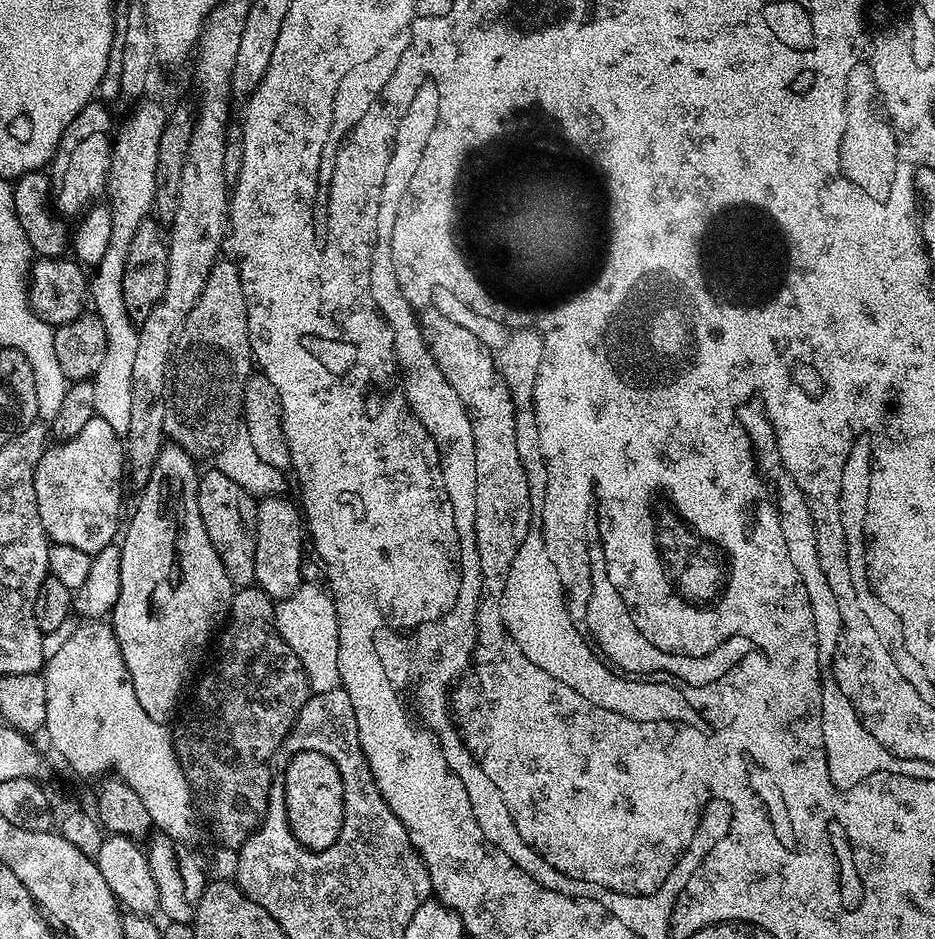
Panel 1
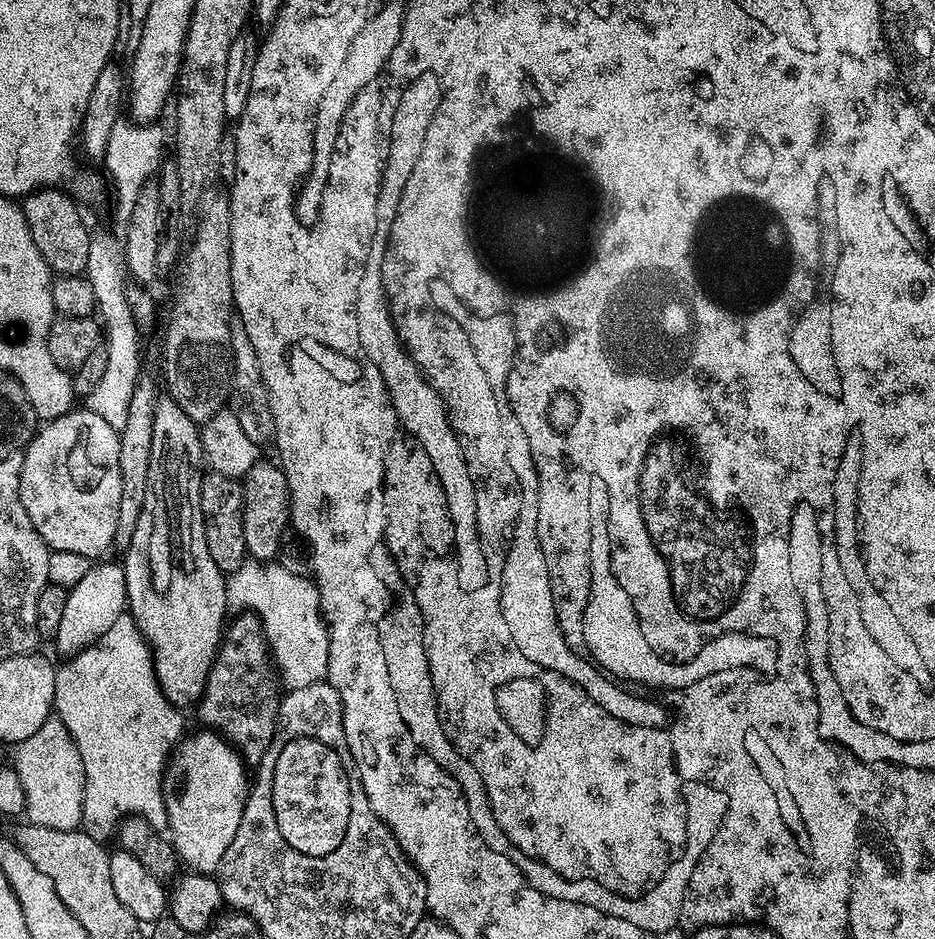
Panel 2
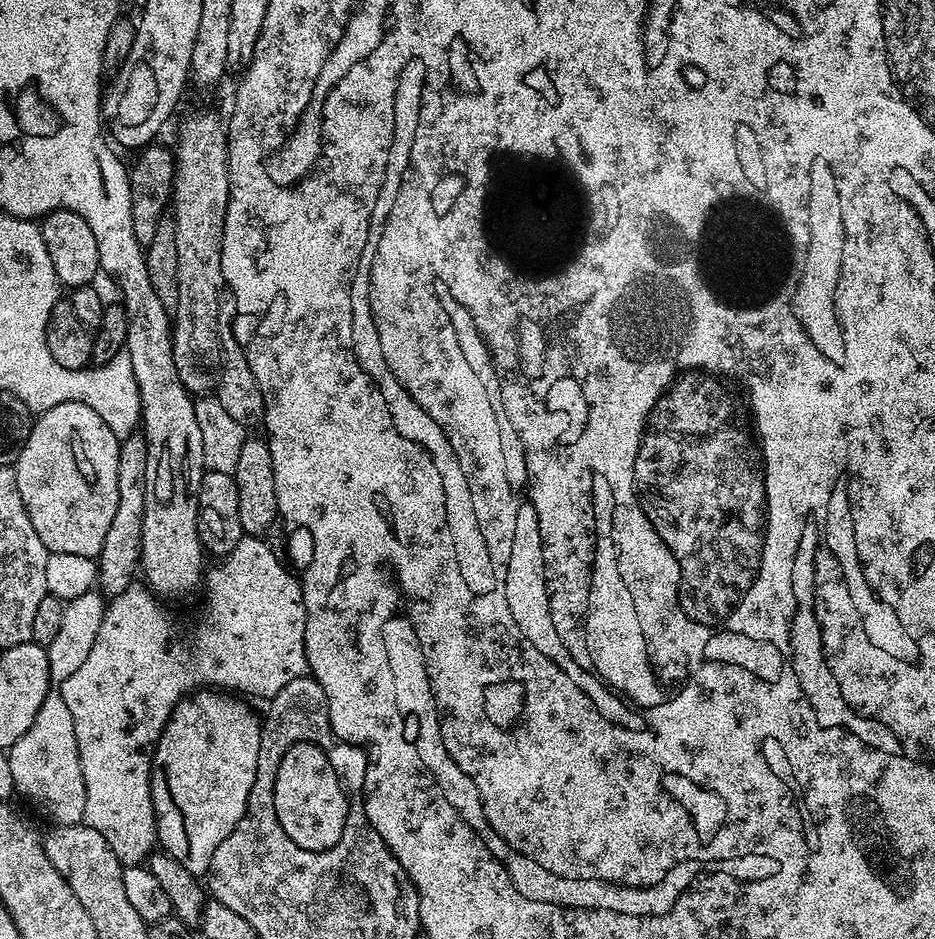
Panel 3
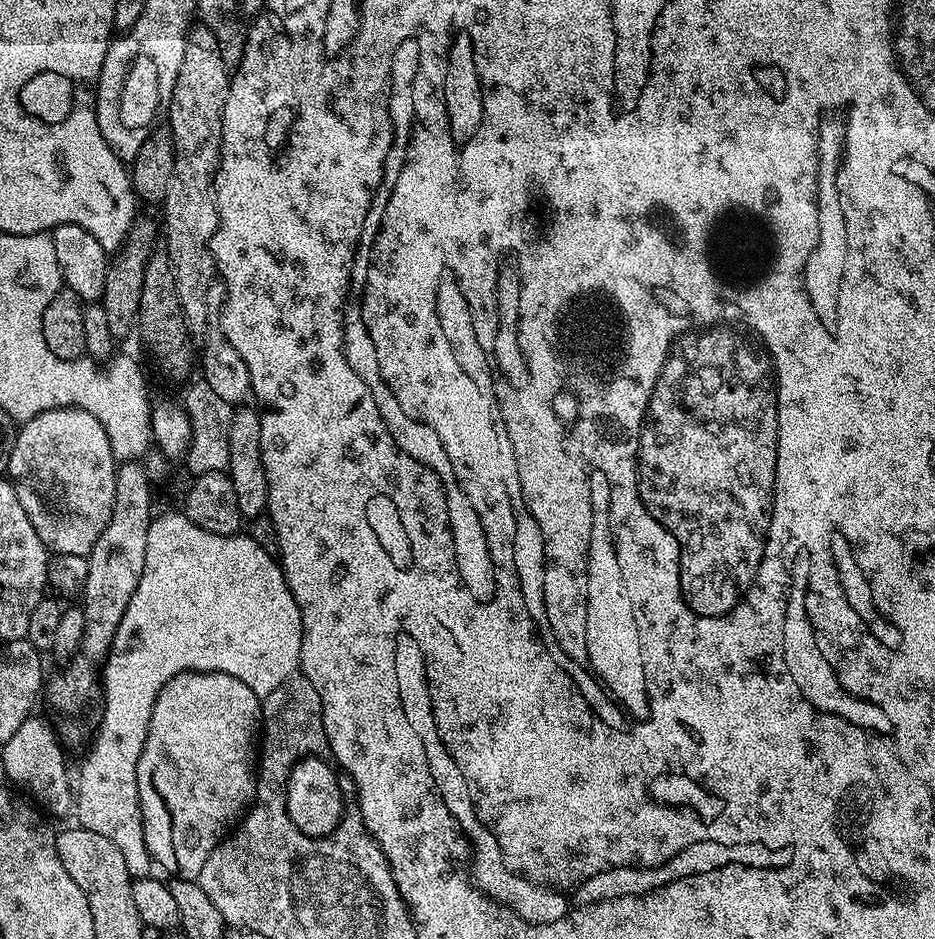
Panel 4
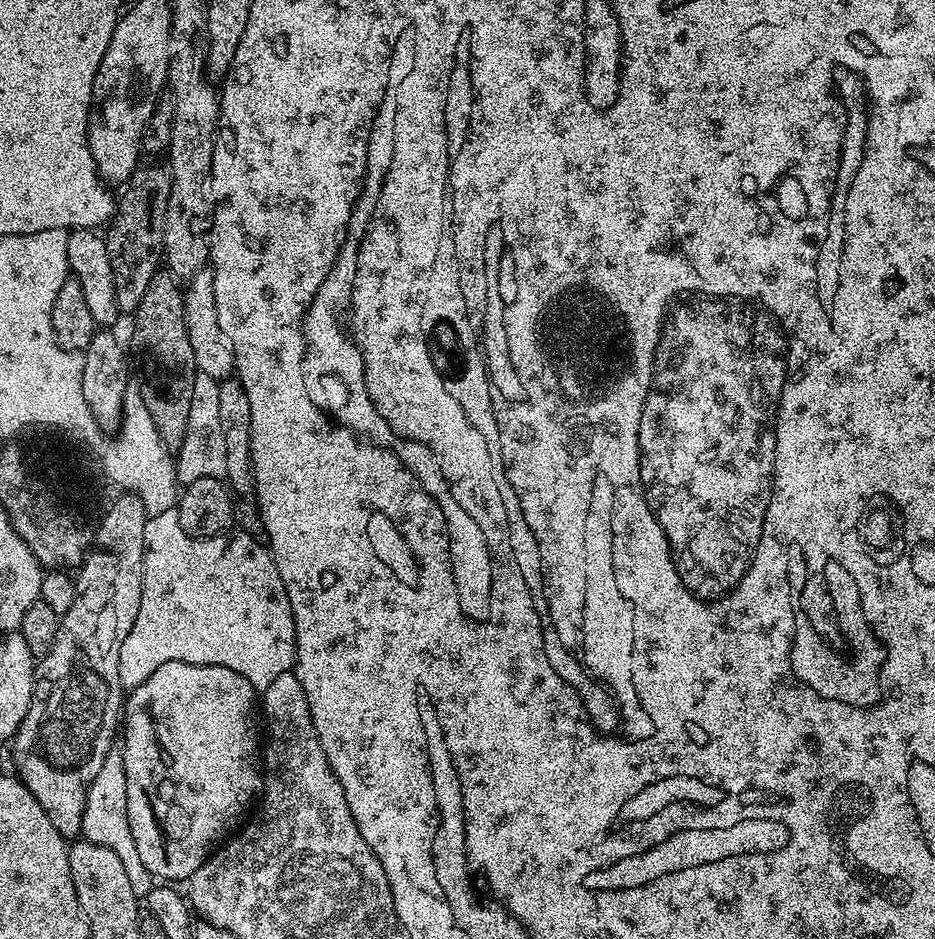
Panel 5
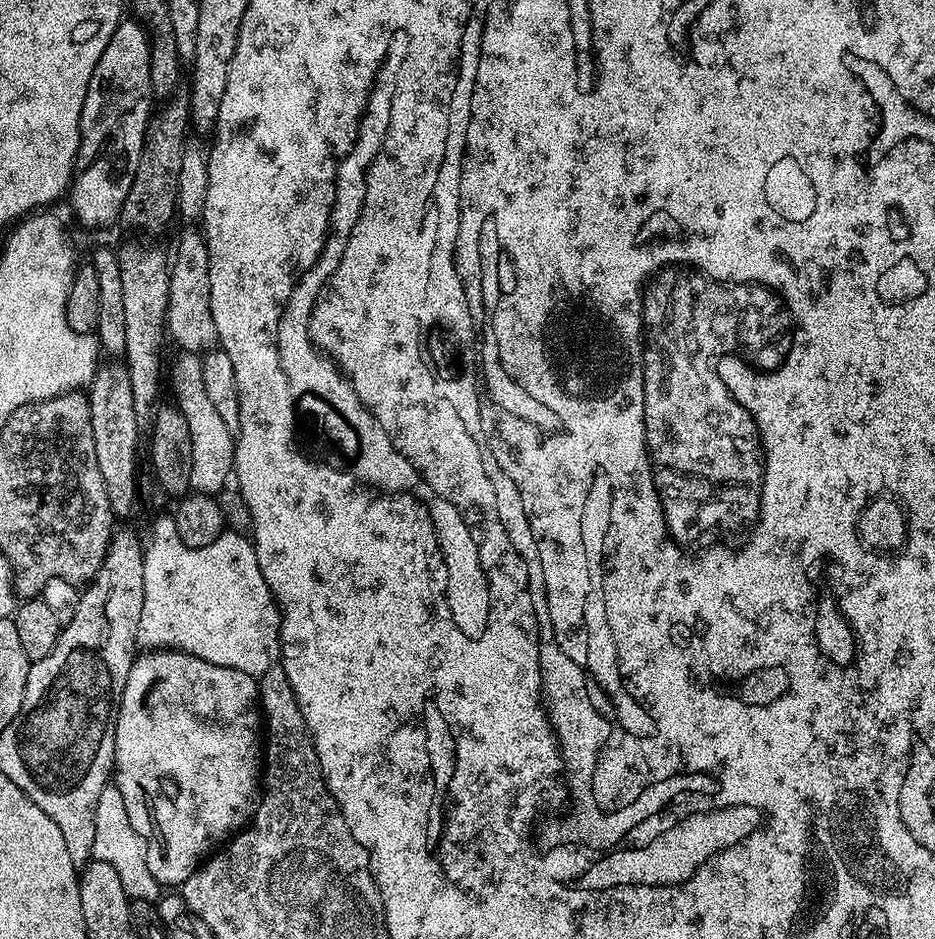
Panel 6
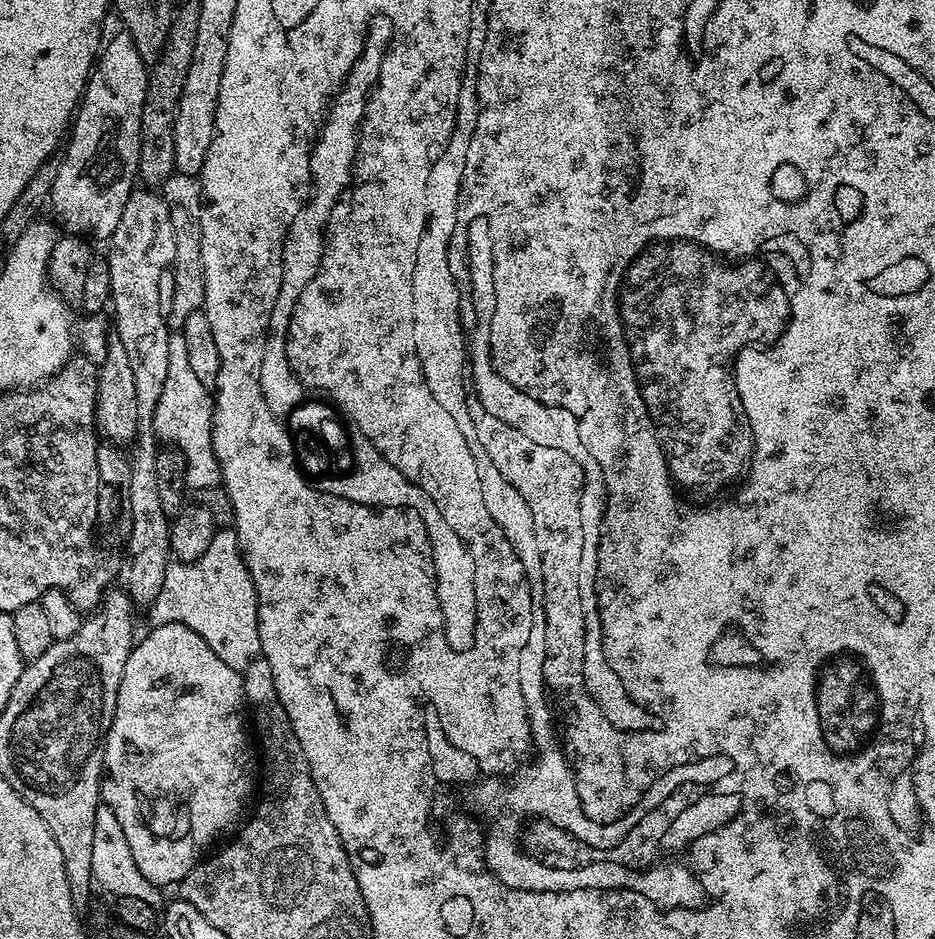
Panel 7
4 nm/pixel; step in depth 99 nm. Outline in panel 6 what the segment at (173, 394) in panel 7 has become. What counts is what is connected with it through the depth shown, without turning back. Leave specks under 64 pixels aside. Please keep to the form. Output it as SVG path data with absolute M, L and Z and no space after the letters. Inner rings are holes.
M195 352L180 354L172 372L172 388L176 391L175 405L186 418L186 426L190 426L190 489L196 494L219 494L226 488L236 467L236 442L233 432L226 426L226 422L222 422L222 417L218 410L214 410L206 394L206 381L202 378L203 365L203 359Z

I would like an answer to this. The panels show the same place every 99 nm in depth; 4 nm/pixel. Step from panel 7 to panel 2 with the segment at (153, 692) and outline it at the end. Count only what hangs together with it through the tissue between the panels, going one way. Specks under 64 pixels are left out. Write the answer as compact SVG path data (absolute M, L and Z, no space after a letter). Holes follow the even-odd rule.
M211 730L199 731L200 732L194 733L193 736L191 736L191 734L185 735L180 743L176 745L170 759L167 761L164 774L164 801L166 802L166 814L168 815L168 832L170 833L172 847L175 848L177 857L179 857L183 863L185 860L185 862L189 864L187 867L191 869L191 871L212 874L219 869L226 850L230 850L230 842L234 842L234 834L238 834L238 822L242 822L244 804L248 801L250 791L250 772L243 758L241 758L240 753L237 752L219 732Z

